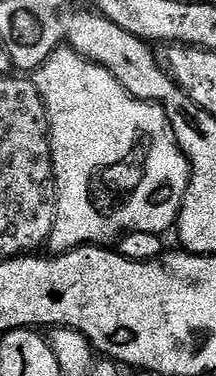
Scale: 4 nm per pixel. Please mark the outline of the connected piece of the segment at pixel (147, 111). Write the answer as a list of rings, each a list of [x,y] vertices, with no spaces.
[[[69,47],[55,49],[41,69],[33,74],[32,80],[37,85],[44,107],[48,111],[50,120],[50,154],[54,157],[54,179],[58,182],[58,202],[56,203],[56,219],[52,227],[52,235],[48,242],[51,254],[66,253],[69,249],[78,249],[81,245],[109,246],[117,242],[123,233],[132,231],[148,231],[159,235],[175,228],[178,213],[182,210],[182,200],[186,194],[186,188],[190,182],[190,164],[183,155],[182,148],[174,142],[174,132],[164,115],[161,105],[152,101],[141,101],[136,99],[125,87],[113,77],[104,67],[100,67],[94,61],[88,61],[74,52]]]

